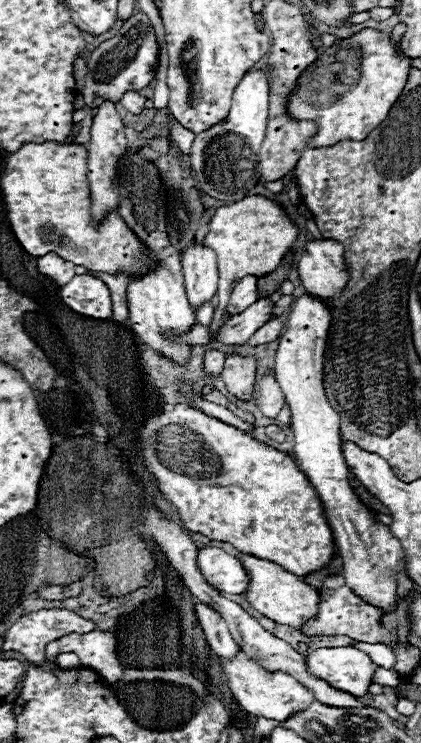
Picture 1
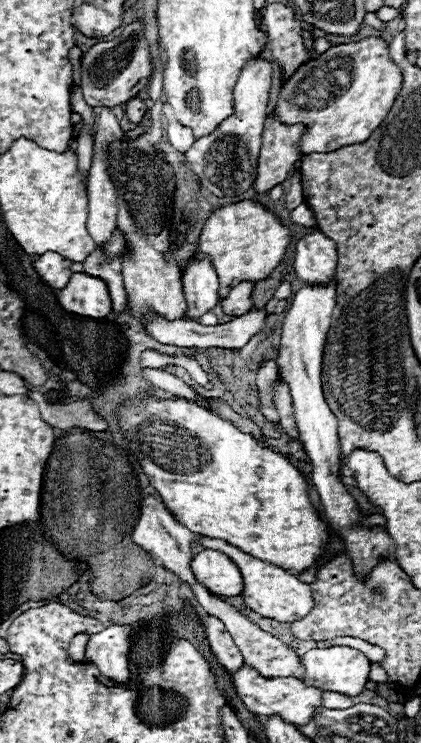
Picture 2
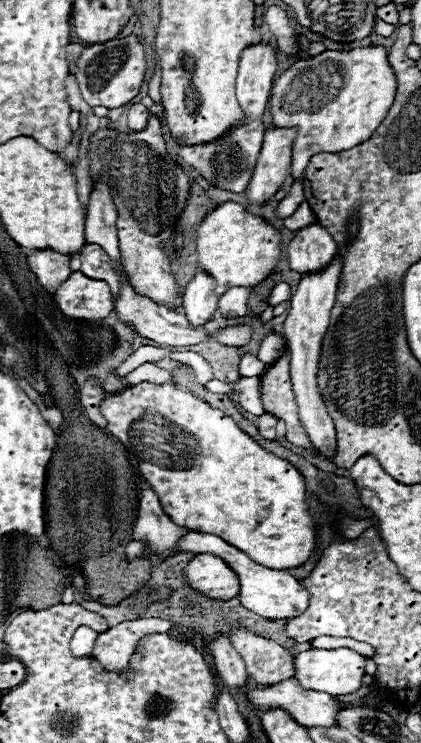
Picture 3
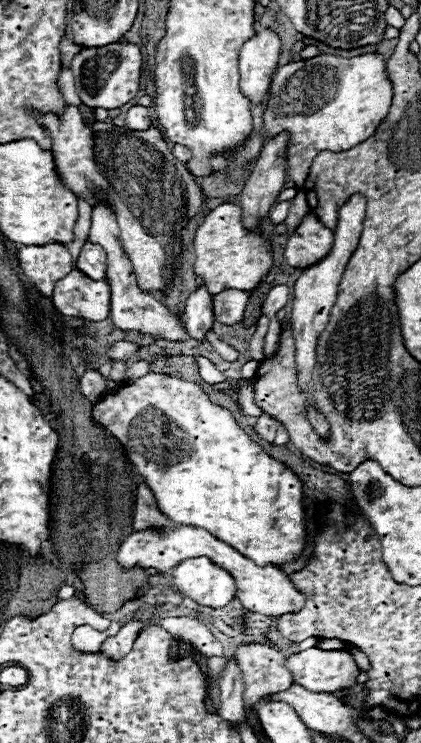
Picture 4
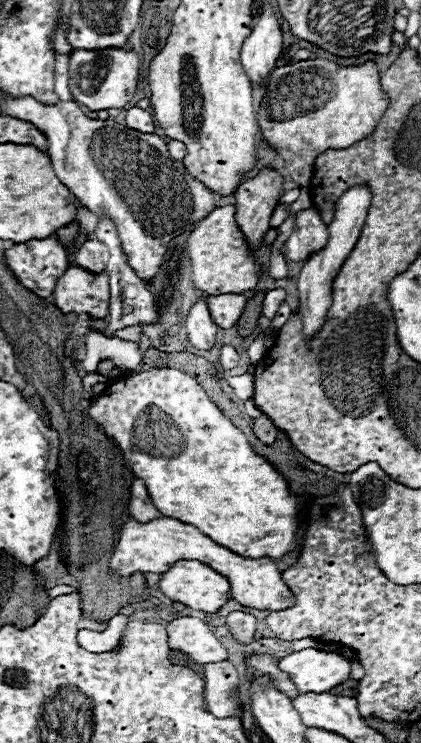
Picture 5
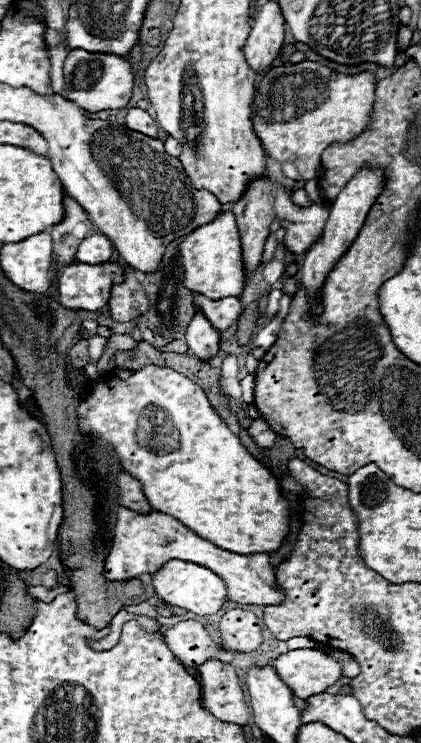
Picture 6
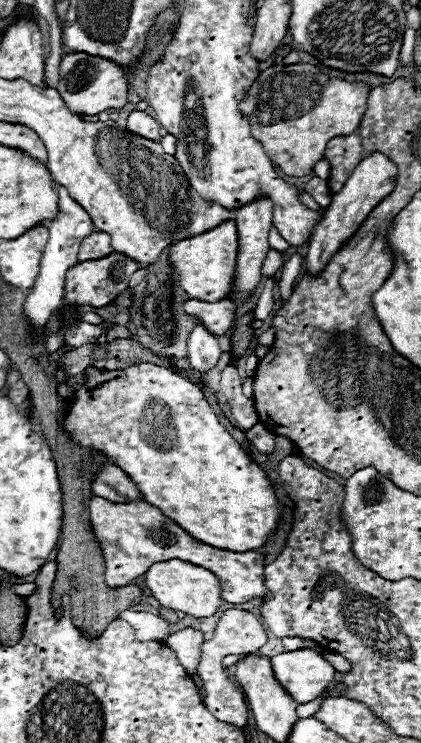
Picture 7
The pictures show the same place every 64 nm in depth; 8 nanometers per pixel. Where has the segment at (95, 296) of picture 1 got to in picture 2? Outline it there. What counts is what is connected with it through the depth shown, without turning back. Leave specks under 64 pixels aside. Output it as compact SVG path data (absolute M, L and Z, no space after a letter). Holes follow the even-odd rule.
M76 272L58 292L58 302L66 312L88 318L106 318L112 312L106 282L82 272Z

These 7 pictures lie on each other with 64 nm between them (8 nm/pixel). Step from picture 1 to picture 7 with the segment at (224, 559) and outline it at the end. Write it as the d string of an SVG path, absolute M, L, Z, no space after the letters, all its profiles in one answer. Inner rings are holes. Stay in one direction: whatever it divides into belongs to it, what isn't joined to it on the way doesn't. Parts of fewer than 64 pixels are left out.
M168 560L168 562L158 562L148 568L144 574L144 584L152 592L152 596L166 608L190 614L194 618L206 618L218 612L222 604L220 596L220 580L216 574L210 570L184 562L184 560Z

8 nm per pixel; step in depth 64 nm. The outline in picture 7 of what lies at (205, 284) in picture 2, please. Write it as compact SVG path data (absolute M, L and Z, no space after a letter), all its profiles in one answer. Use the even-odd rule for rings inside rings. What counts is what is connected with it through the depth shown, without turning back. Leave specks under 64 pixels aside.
M196 324L188 338L188 360L196 372L208 372L220 360L220 344L218 340L202 326Z

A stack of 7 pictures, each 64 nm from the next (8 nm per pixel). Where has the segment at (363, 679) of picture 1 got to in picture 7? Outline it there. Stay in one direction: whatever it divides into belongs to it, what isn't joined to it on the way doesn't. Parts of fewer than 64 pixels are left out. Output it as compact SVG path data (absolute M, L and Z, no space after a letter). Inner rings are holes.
M302 648L270 658L274 678L298 702L306 704L320 696L334 678L334 668L318 652Z

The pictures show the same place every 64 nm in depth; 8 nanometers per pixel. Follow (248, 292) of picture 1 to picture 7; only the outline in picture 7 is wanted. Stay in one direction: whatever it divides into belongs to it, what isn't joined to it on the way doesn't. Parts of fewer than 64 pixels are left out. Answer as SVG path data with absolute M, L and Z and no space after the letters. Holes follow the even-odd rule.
M228 298L218 302L188 300L184 302L184 312L188 316L194 316L200 324L204 324L204 328L208 328L208 332L212 332L218 338L232 328L236 318L236 304Z

